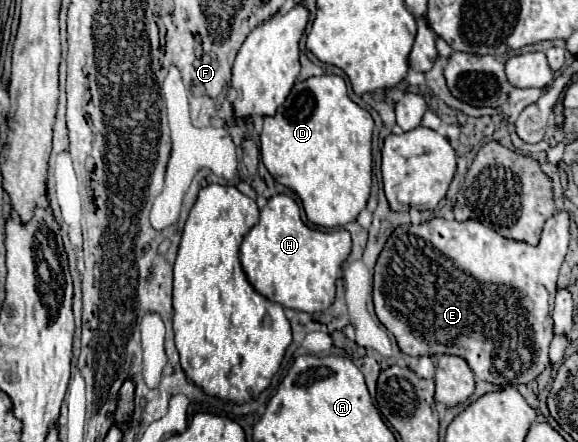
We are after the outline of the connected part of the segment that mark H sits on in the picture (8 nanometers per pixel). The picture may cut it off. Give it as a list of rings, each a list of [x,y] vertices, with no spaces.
[[[277,194],[261,210],[259,224],[241,244],[241,266],[251,286],[271,302],[301,312],[321,312],[335,300],[335,282],[341,262],[349,256],[347,230],[315,230],[299,218],[299,206],[291,196]]]

